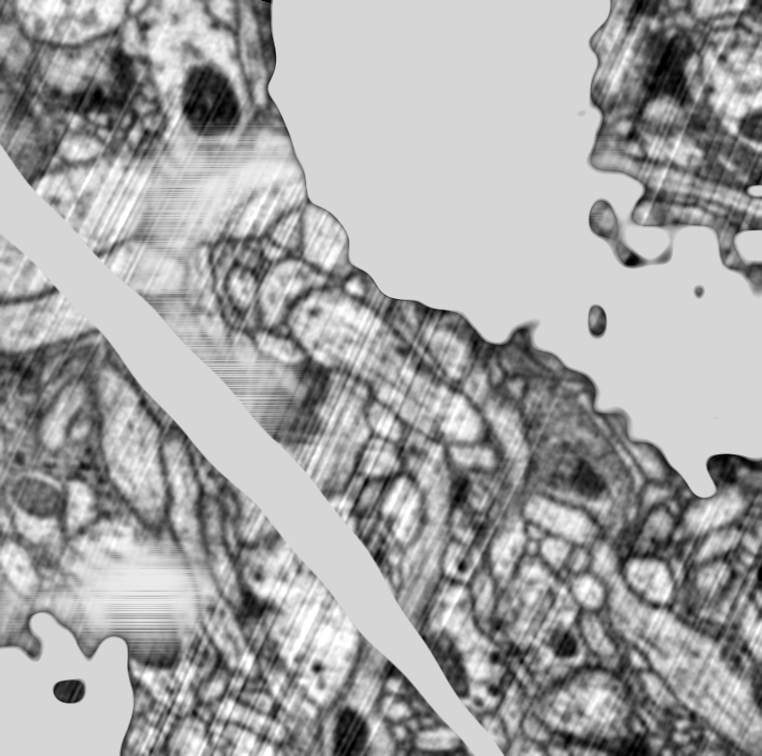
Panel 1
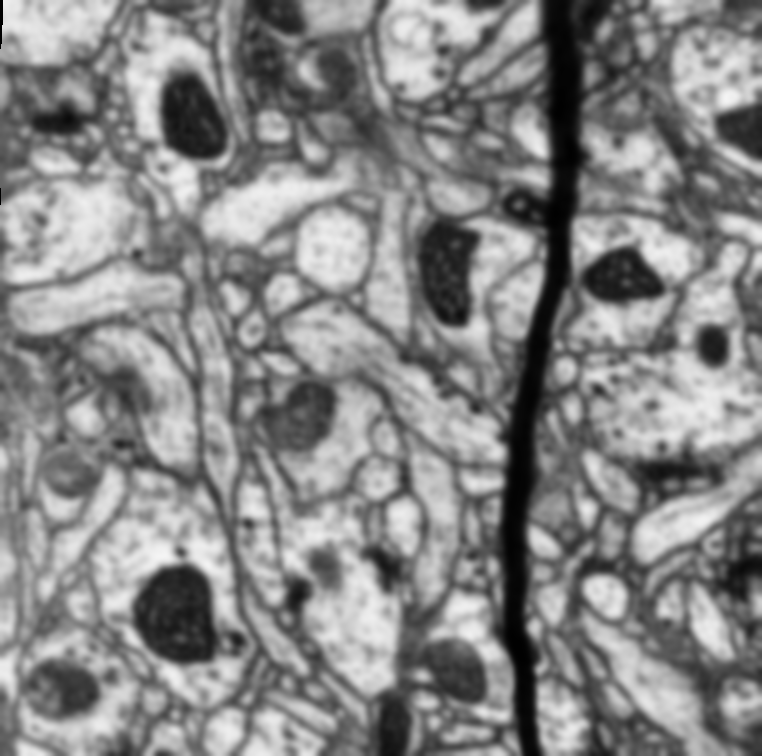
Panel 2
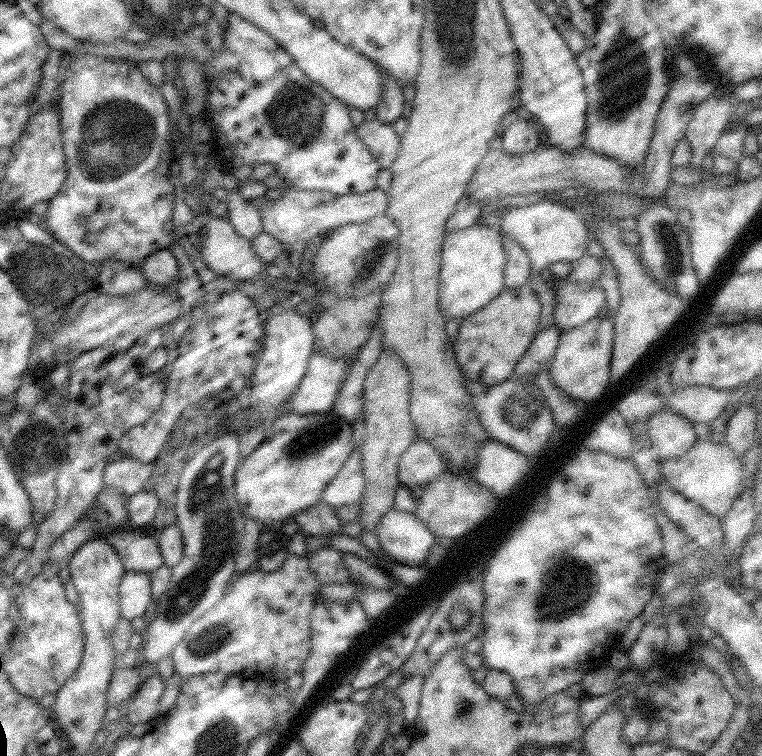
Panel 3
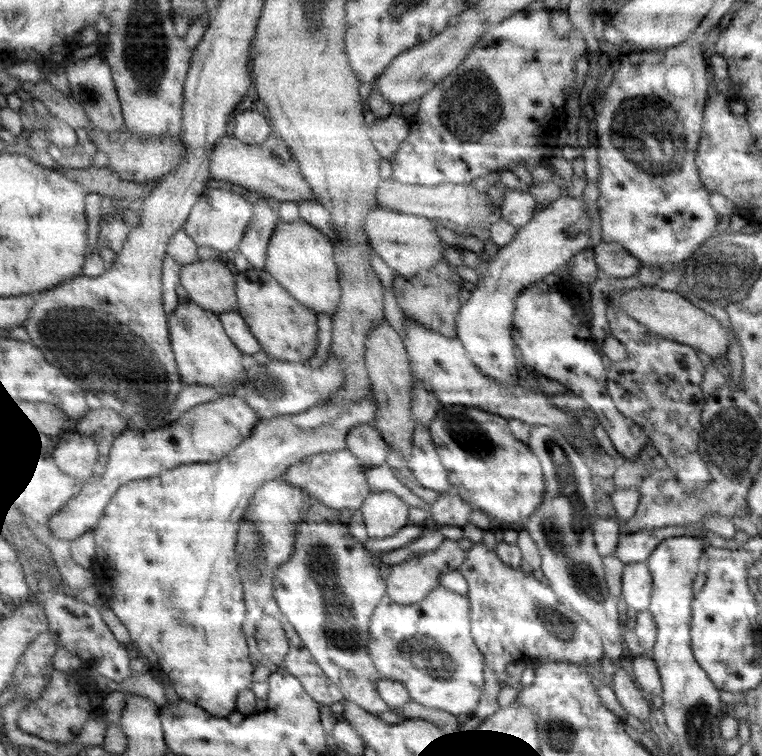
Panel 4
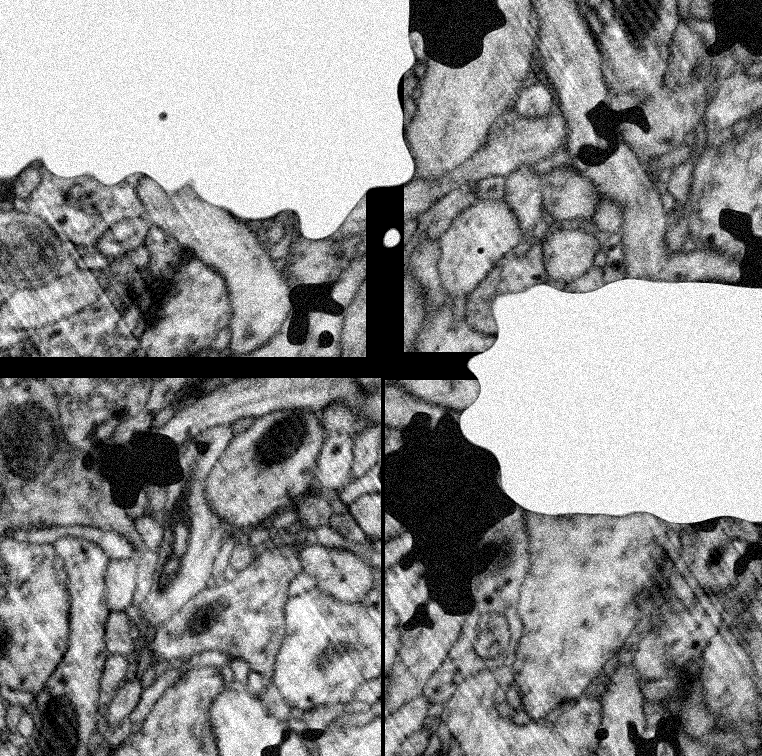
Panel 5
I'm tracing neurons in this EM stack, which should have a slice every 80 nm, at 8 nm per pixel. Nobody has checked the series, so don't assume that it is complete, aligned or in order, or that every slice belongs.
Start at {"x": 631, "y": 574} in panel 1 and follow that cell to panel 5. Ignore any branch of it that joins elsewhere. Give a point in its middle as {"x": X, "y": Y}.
{"x": 121, "y": 575}

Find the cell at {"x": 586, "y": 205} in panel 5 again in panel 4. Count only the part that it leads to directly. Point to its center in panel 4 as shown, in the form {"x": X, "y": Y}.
{"x": 217, "y": 221}

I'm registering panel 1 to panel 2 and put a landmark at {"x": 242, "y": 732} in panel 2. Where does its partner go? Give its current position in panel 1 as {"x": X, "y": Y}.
{"x": 210, "y": 743}

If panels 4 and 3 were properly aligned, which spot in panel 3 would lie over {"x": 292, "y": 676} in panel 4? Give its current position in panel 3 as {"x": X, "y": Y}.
{"x": 440, "y": 649}

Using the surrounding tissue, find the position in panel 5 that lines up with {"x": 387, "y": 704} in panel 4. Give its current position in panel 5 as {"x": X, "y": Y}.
{"x": 374, "y": 704}

